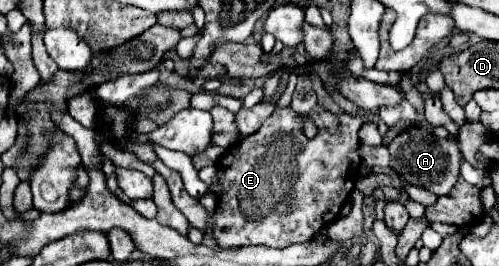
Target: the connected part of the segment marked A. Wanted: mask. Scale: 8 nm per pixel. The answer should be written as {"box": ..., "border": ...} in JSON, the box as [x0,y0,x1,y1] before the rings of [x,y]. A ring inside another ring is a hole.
{"box":[390,125,462,195],"border":[[[416,125],[402,131],[390,145],[390,171],[400,175],[408,185],[424,187],[436,195],[446,195],[460,177],[462,153],[456,141],[438,139],[432,131],[432,125]]]}

